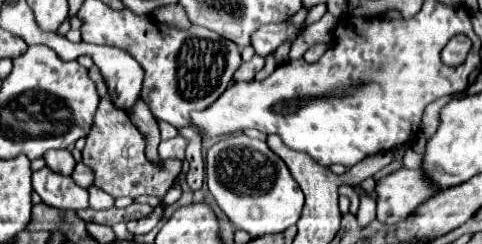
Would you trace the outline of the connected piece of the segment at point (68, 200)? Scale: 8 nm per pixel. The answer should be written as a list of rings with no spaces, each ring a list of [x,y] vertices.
[[[48,167],[32,175],[32,187],[42,197],[42,201],[50,207],[72,209],[72,211],[88,207],[88,191],[76,185],[72,177],[54,173]]]

